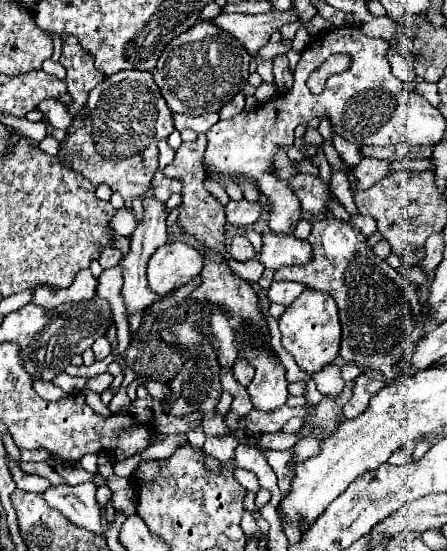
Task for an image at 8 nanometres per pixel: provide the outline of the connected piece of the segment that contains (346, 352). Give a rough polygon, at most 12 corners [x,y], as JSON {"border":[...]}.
{"border":[[339,218],[313,222],[305,266],[329,292],[341,358],[395,382],[423,336],[417,288]]}

